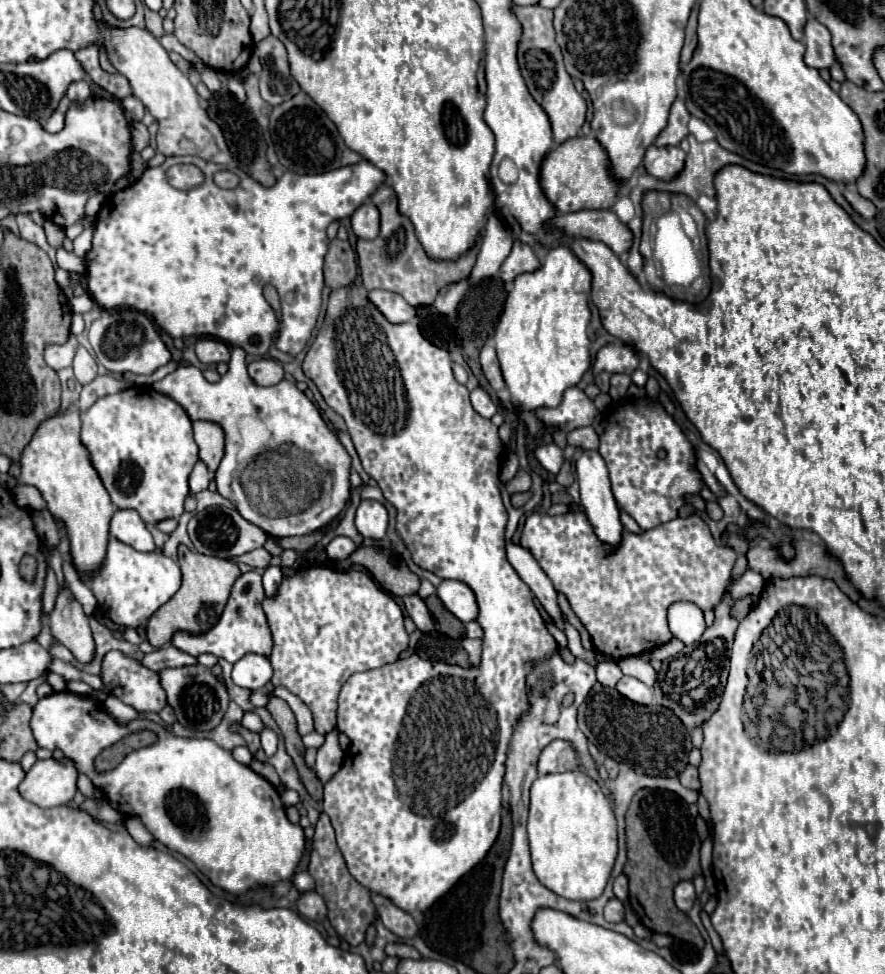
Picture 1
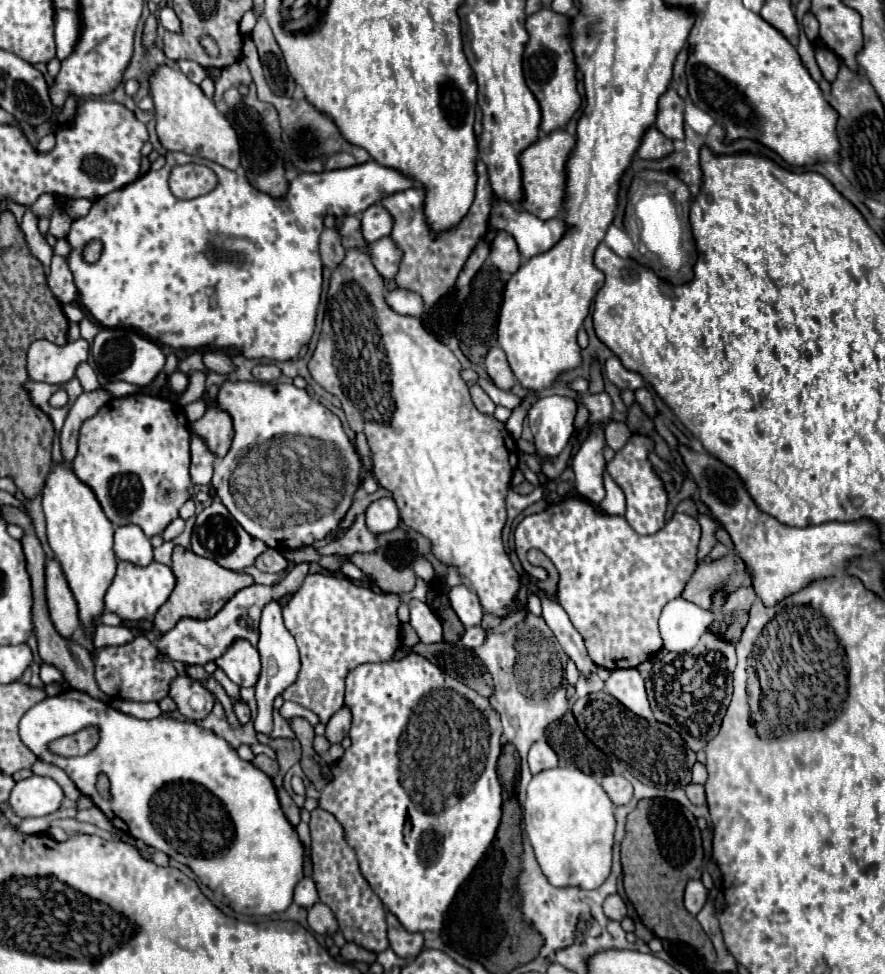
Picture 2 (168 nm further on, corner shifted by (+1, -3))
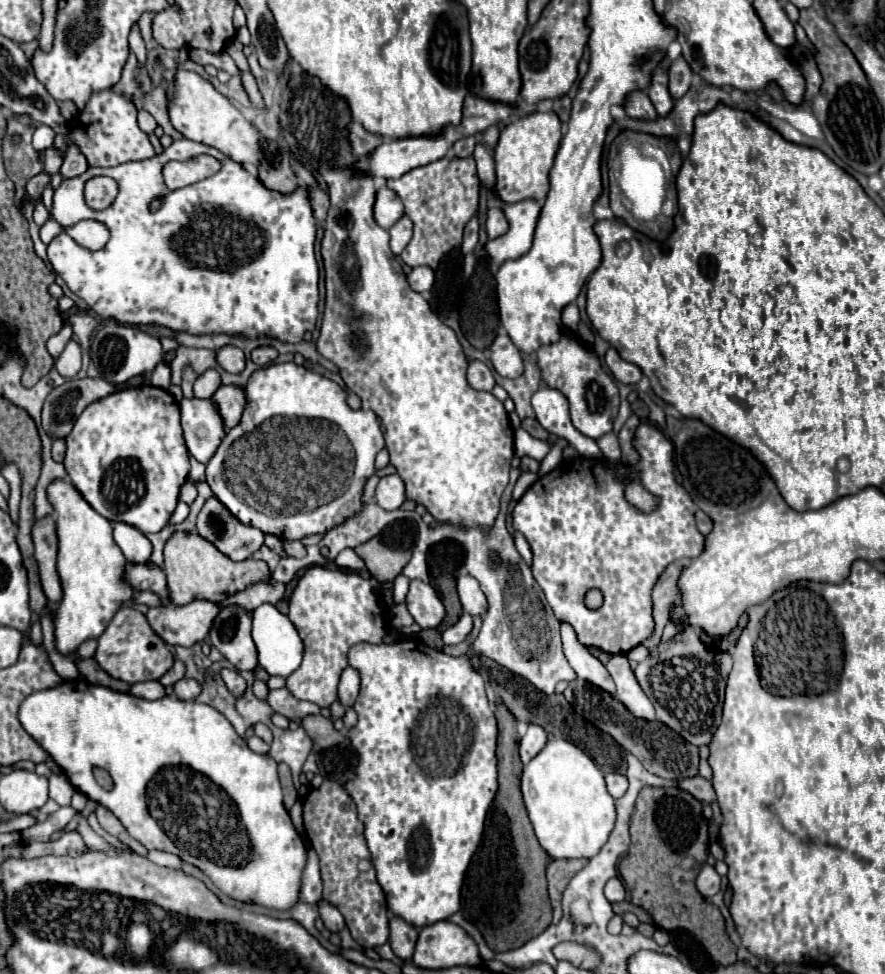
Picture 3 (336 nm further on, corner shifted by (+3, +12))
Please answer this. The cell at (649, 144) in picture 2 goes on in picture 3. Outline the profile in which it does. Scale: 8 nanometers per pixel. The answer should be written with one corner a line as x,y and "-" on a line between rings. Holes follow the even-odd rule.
632,92
624,104
624,110
630,118
636,120
658,120
658,114
654,112
654,106
646,92

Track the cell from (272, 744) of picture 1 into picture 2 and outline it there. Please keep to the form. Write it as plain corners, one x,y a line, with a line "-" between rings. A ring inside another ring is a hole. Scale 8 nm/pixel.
276,601
268,603
262,611
262,619
260,619
260,639
256,645
260,659
262,659
262,673
260,679
256,683
256,701
258,701
258,715
254,719
254,727
258,733
272,733
272,701
286,689
290,687
300,671
300,653
296,647
294,637
290,635
290,631
284,627
282,621
282,609

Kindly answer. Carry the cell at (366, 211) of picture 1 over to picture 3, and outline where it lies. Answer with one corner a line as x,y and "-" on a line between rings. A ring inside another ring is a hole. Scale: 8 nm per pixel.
380,188
376,192
376,202
374,202
374,218
382,228
390,228
396,220
402,218
402,202
390,188

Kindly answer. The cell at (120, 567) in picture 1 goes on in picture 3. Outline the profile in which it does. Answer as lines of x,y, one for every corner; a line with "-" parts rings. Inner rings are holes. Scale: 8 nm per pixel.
126,562
124,580
132,586
132,590
150,590
154,594
162,594
166,590
166,576
164,570
152,562
132,564

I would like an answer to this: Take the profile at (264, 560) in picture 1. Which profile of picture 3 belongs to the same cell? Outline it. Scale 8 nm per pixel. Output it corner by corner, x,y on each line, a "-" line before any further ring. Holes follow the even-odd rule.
282,540
282,546
284,546
284,552
292,558
302,558
306,554
306,548
298,542
298,540

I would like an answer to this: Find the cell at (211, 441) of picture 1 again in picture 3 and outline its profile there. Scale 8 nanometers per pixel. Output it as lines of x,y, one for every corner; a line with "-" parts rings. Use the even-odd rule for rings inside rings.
220,386
212,394
212,402
218,406
224,428
228,432
230,428
234,428
238,424
238,420
242,416
242,408
246,404
246,398
244,398
244,390
238,386

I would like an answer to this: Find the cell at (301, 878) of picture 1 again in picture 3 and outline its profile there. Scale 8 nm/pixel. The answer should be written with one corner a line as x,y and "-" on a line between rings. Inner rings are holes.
314,849
307,851
307,863
300,884
300,902
316,904
322,898
322,880
320,880
319,858

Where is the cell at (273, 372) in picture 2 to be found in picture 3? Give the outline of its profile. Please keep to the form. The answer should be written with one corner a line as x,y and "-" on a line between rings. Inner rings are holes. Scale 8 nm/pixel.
260,346
260,348
254,348
252,350
250,358
258,366
268,366
268,364
272,364
278,358
278,352
272,346

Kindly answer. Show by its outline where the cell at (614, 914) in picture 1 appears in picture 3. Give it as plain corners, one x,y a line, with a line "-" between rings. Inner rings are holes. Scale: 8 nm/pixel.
610,878
608,882
606,882
606,886
604,886
604,896
606,896
606,900
608,902
622,902
624,900
624,896
626,896
626,890
624,890
624,886
622,886
622,882
618,880
618,878

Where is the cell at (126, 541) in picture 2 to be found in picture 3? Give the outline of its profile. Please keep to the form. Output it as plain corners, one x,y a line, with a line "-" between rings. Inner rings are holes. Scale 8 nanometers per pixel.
114,522
114,540
128,562
148,562
152,554
150,540
126,522

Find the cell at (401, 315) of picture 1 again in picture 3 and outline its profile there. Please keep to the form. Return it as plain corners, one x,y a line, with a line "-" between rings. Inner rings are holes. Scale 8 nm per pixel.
426,266
414,268
406,278
408,278
410,288
414,292
420,292
420,294
428,292
432,288
432,284
434,284
434,272
432,272
432,268
426,268

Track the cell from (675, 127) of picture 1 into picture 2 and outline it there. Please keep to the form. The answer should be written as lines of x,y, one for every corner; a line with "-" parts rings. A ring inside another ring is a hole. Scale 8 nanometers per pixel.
670,87
658,101
656,127
668,139
684,139
684,101
674,87

